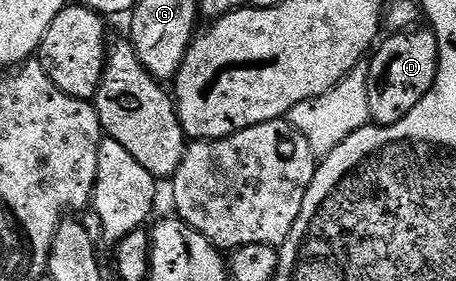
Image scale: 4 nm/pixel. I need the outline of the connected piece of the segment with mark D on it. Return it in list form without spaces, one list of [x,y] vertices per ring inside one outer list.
[[[414,27],[407,33],[386,36],[386,41],[382,40],[368,58],[367,107],[370,122],[374,125],[399,123],[399,119],[403,119],[403,115],[407,115],[415,103],[422,101],[435,83],[437,37],[428,28],[421,28]]]

